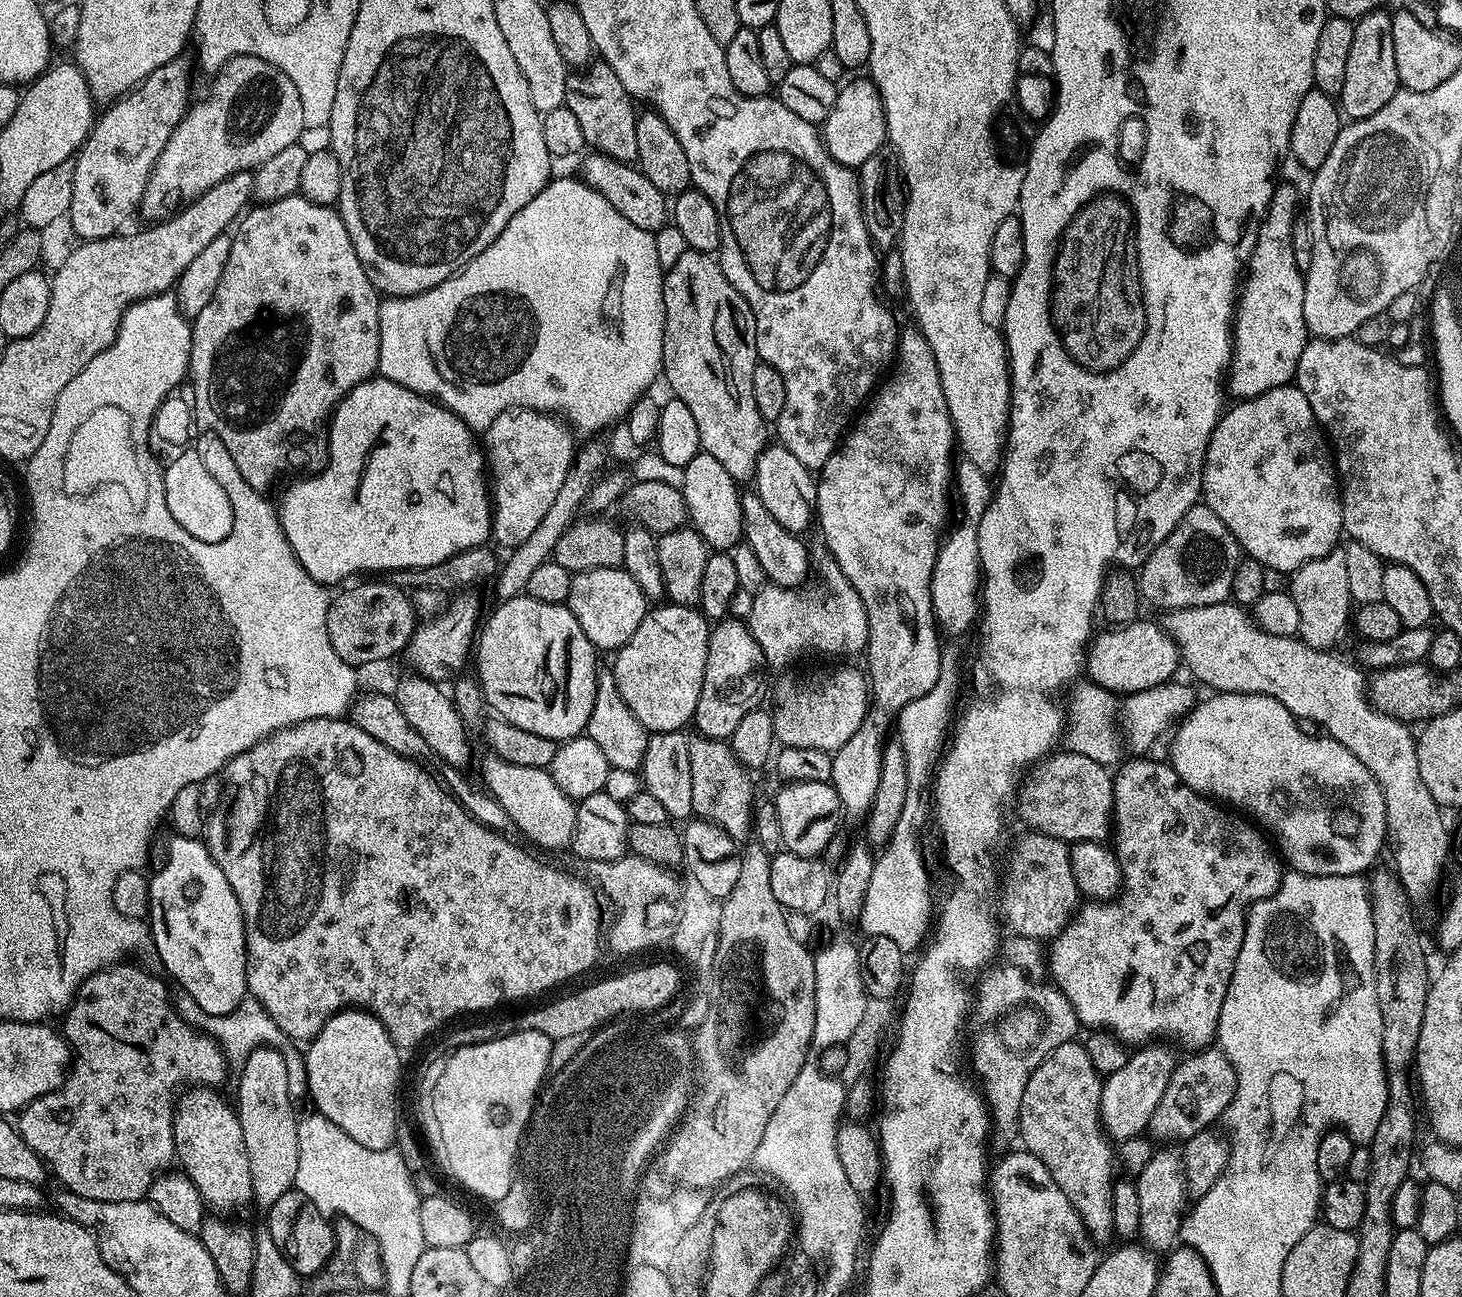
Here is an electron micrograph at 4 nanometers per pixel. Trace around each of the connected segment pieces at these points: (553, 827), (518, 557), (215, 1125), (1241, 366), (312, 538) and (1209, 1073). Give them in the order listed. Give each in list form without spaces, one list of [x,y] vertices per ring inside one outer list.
[[[485,756],[480,764],[483,787],[492,793],[502,810],[510,814],[516,832],[540,848],[567,849],[575,830],[577,805],[562,790],[562,786],[554,782],[551,771],[534,766],[514,766],[514,762],[499,760],[497,756]]]
[[[600,438],[589,440],[592,440],[589,444],[581,443],[578,451],[573,455],[572,465],[566,474],[566,482],[562,482],[562,490],[558,490],[558,498],[554,498],[554,506],[550,506],[550,510],[546,510],[546,515],[538,524],[537,529],[534,530],[534,534],[530,534],[530,538],[526,538],[526,542],[522,542],[507,553],[508,561],[505,564],[503,561],[502,567],[494,577],[494,585],[496,584],[495,599],[497,601],[509,600],[521,595],[524,592],[527,580],[530,579],[531,572],[537,566],[542,566],[542,562],[552,559],[554,546],[560,544],[564,531],[577,519],[580,514],[580,504],[594,486],[598,474],[605,471],[604,463],[608,460],[607,446],[600,441]]]
[[[192,1086],[181,1091],[172,1113],[175,1159],[184,1175],[194,1182],[198,1194],[213,1213],[228,1214],[243,1204],[251,1205],[252,1190],[246,1142],[237,1111],[210,1086]]]
[[[1277,183],[1272,189],[1268,213],[1260,222],[1256,245],[1246,265],[1246,275],[1238,288],[1238,299],[1232,321],[1232,363],[1226,373],[1226,388],[1240,400],[1249,400],[1266,390],[1293,383],[1298,358],[1308,345],[1310,333],[1304,321],[1304,276],[1298,270],[1292,253],[1292,231],[1298,219],[1296,207],[1302,204],[1302,196],[1292,184]]]
[[[373,378],[354,386],[342,397],[328,421],[328,463],[317,472],[320,472],[317,476],[296,480],[285,490],[280,504],[278,500],[278,522],[282,526],[286,542],[290,542],[306,574],[310,574],[310,578],[325,586],[333,586],[332,584],[354,575],[355,572],[391,574],[402,568],[434,566],[450,558],[455,552],[467,548],[479,548],[489,539],[492,530],[490,484],[486,479],[486,456],[477,437],[468,424],[462,422],[462,418],[458,418],[458,414],[454,414],[449,408],[437,404],[429,397],[419,396],[406,386],[398,386],[398,382]]]
[[[1209,1046],[1185,1057],[1177,1063],[1170,1086],[1166,1086],[1166,1094],[1162,1094],[1162,1102],[1158,1102],[1158,1110],[1154,1110],[1148,1123],[1151,1135],[1157,1141],[1185,1142],[1202,1130],[1211,1129],[1223,1117],[1234,1098],[1236,1068],[1219,1047]]]

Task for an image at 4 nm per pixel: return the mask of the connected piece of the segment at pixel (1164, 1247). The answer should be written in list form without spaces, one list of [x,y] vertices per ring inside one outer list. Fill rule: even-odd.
[[[1153,1151],[1146,1166],[1136,1176],[1138,1200],[1141,1203],[1141,1217],[1139,1218],[1141,1241],[1151,1251],[1157,1254],[1167,1254],[1177,1247],[1180,1240],[1180,1226],[1186,1212],[1184,1199],[1188,1192],[1184,1189],[1186,1175],[1181,1153]]]

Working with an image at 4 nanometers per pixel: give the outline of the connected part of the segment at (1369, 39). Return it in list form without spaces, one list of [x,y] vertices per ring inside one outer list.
[[[1387,11],[1371,12],[1355,21],[1354,43],[1350,46],[1350,58],[1346,61],[1346,82],[1342,82],[1342,90],[1338,97],[1338,107],[1349,121],[1365,120],[1370,114],[1378,114],[1394,94],[1401,91],[1398,78],[1398,66],[1394,66],[1394,34],[1392,33],[1392,17]]]

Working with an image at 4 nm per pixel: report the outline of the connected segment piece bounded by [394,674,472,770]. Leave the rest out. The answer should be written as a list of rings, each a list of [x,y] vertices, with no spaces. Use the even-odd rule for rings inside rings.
[[[407,674],[396,684],[394,695],[398,702],[398,710],[402,710],[402,715],[406,717],[406,722],[422,734],[422,739],[435,759],[443,762],[449,768],[467,769],[468,759],[472,756],[472,748],[468,745],[468,732],[466,722],[458,714],[456,705],[452,702],[452,697],[447,691],[444,692],[439,683],[434,680],[428,680],[425,676]]]

